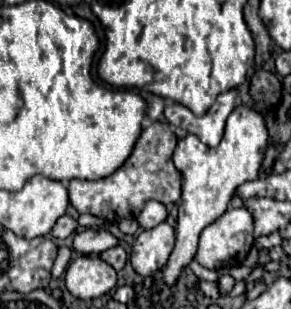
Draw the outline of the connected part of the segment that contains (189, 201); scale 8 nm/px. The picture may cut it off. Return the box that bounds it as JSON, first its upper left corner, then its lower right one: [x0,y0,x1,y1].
[150,105,268,293]

